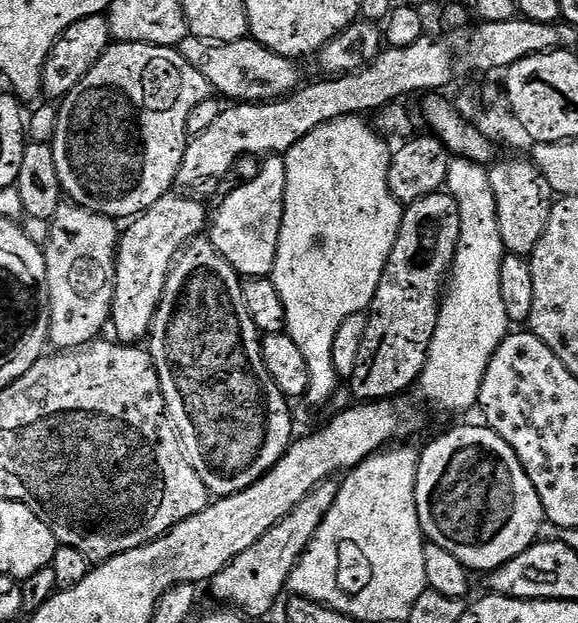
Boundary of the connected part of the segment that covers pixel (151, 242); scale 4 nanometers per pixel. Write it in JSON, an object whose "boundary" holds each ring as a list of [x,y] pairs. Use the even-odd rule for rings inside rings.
{"boundary":[[[170,194],[159,198],[140,216],[130,219],[129,229],[120,233],[117,242],[117,269],[115,270],[115,294],[111,332],[122,344],[136,345],[149,335],[155,310],[161,301],[163,286],[167,282],[169,268],[181,249],[206,231],[207,212],[199,201],[189,194]]]}

